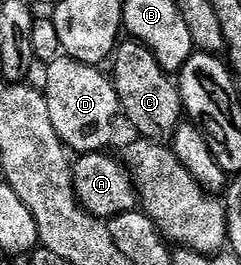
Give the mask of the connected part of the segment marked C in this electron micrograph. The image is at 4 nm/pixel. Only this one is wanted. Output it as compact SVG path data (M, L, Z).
M125 38L118 43L112 57L113 72L111 79L113 89L117 91L120 111L129 119L136 135L142 140L153 140L156 144L168 145L172 141L177 125L182 123L181 89L177 87L174 77L155 62L155 54L147 50L139 41Z

